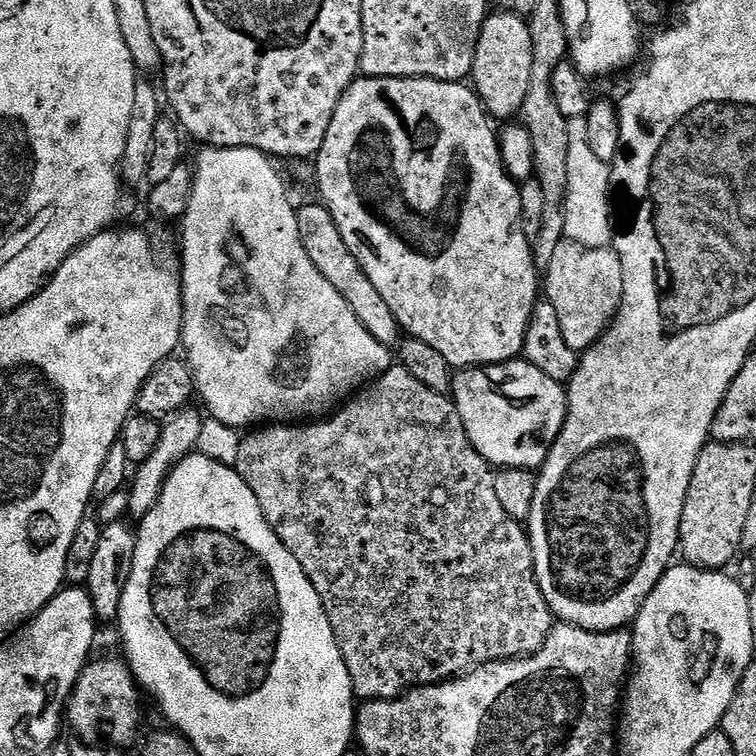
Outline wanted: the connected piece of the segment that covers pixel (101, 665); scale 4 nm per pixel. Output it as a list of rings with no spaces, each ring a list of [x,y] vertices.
[[[108,656],[105,660],[93,659],[84,667],[78,678],[76,688],[68,699],[66,709],[66,724],[73,728],[75,739],[87,744],[107,746],[112,748],[128,748],[140,736],[140,696],[142,689],[136,683],[136,677],[132,675],[132,669],[128,667],[123,659],[115,660]]]

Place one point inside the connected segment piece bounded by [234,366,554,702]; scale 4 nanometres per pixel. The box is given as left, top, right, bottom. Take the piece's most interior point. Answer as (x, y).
(392, 514)

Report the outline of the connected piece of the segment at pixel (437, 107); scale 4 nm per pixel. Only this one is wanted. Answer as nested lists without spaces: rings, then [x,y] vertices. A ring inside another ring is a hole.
[[[402,76],[357,78],[338,102],[338,110],[334,110],[334,118],[330,122],[330,130],[326,130],[324,144],[314,157],[314,184],[315,187],[320,187],[319,199],[324,207],[330,210],[334,222],[338,222],[338,230],[342,230],[346,246],[350,246],[350,254],[358,258],[358,266],[366,270],[366,278],[374,282],[374,290],[382,294],[386,306],[394,310],[394,318],[398,318],[401,329],[411,339],[426,346],[434,346],[434,350],[438,350],[438,354],[442,354],[442,358],[446,358],[446,362],[456,370],[485,364],[504,364],[508,360],[517,359],[524,351],[528,323],[538,303],[536,291],[539,288],[541,291],[542,288],[541,277],[540,280],[536,277],[538,261],[534,255],[534,244],[524,233],[520,184],[513,180],[504,168],[498,132],[492,127],[493,121],[484,104],[467,83]]]

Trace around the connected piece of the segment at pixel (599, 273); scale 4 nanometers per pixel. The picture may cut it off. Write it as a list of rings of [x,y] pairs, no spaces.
[[[562,242],[547,261],[547,303],[558,310],[558,326],[562,326],[562,338],[578,354],[592,347],[608,331],[609,324],[617,319],[624,293],[622,262],[611,247],[583,248],[580,244]]]

